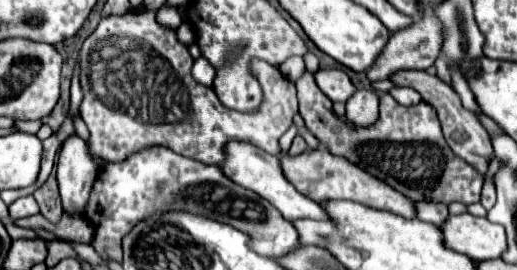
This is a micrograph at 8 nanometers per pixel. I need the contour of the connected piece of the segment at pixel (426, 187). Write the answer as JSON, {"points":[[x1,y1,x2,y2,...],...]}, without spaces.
{"points":[[305,70,301,78,295,80,295,88,299,98,299,114,303,116,307,130,317,140,321,140,331,154,347,158,349,162,371,172,375,178,387,182,391,188,415,202,433,200,443,204,473,204,481,200,481,174,477,174,473,166,469,166,451,152,443,138,437,112,427,102,419,102,415,106,401,106,391,98,391,94,383,94,377,124,369,128,355,128,337,114,333,114,333,104,315,84,313,72]]}

